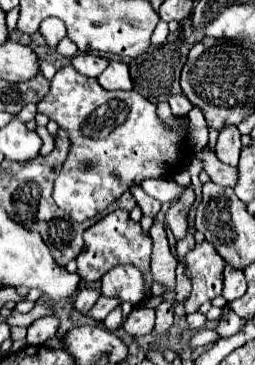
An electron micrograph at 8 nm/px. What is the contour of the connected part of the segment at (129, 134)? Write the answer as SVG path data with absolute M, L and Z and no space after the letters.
M71 65L61 67L61 69L57 71L57 75L55 75L53 81L51 81L51 89L49 89L49 93L37 103L37 107L39 107L39 113L45 113L51 121L55 121L59 127L63 127L63 129L67 131L69 139L71 139L71 151L69 151L69 155L67 155L67 159L65 159L65 163L63 163L63 169L61 169L59 177L55 179L53 199L55 199L55 203L57 203L63 211L67 211L75 221L85 221L85 219L91 219L91 217L99 215L99 213L105 211L105 209L107 209L107 207L109 207L119 195L123 195L125 191L129 191L133 185L139 185L143 179L173 175L173 173L175 173L179 167L183 167L185 161L191 157L191 155L189 155L189 145L191 145L191 127L189 127L189 121L187 121L187 127L185 127L185 129L181 129L181 131L173 131L167 123L163 123L163 121L157 117L157 113L155 113L155 105L149 103L145 97L141 97L137 91L129 91L129 93L127 93L127 91L107 91L107 89L99 87L99 81L97 81L97 79L93 79L93 77L85 77L85 75L79 75L79 71L75 71L75 67L71 67Z

